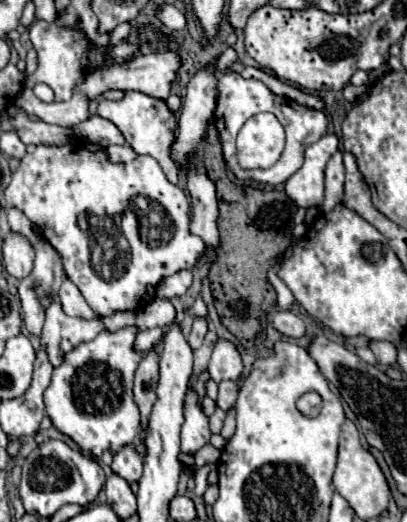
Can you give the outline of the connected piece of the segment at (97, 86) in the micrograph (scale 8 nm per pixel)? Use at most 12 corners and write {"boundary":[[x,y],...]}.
{"boundary":[[170,49],[82,73],[76,93],[94,101],[110,89],[168,99],[180,69]]}

